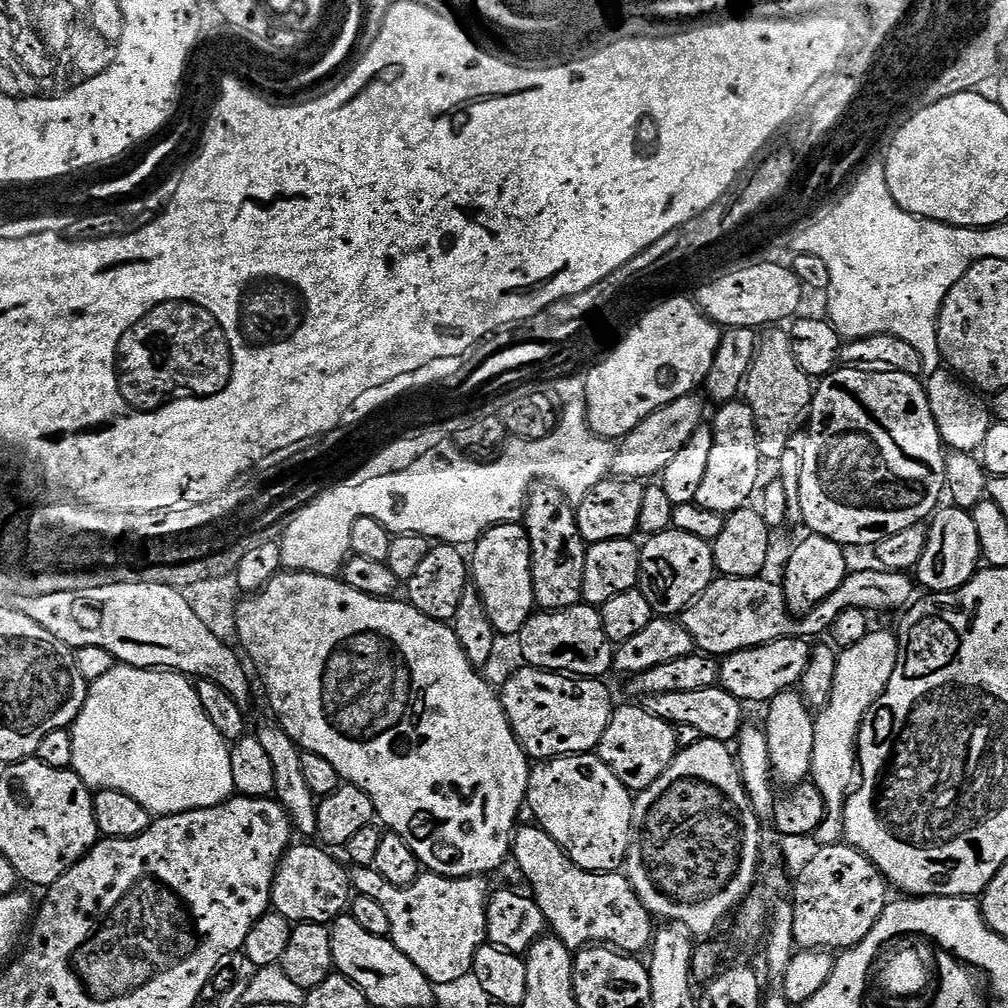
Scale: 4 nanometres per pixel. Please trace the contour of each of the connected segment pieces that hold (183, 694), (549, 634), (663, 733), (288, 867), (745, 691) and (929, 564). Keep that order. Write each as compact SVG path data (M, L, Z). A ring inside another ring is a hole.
M120 664L112 668L110 674L102 674L102 678L91 681L88 697L78 718L72 723L70 731L74 748L71 771L80 775L82 782L88 785L89 789L105 788L106 790L118 790L122 794L130 794L130 798L134 798L134 802L138 802L147 812L151 812L153 817L173 816L183 812L213 808L232 799L236 792L234 774L230 771L229 741L224 740L222 734L218 734L218 730L214 730L214 722L210 722L210 718L206 718L206 710L202 710L202 702L196 693L195 683L181 673L155 668L132 668L128 664Z
M578 603L553 612L533 611L532 617L522 626L518 637L523 663L542 672L558 672L577 678L604 678L613 671L614 645L606 638L599 607Z
M628 704L625 708L617 707L612 713L610 722L606 726L606 734L602 734L598 755L618 778L618 782L625 784L629 792L635 794L646 790L650 782L654 782L670 766L676 757L678 745L676 730L662 718L654 718L642 706L636 708Z
M312 842L293 843L280 860L280 865L276 871L276 877L272 883L272 903L271 907L278 914L282 914L288 920L296 924L326 924L331 925L332 921L349 911L354 895L352 878L349 869L344 869L335 860L333 853L327 847L317 846Z
M784 636L762 646L738 650L719 661L719 687L726 689L741 702L761 700L767 702L778 694L795 689L812 657L809 641L795 636Z
M944 506L931 517L928 524L928 541L922 562L914 569L915 579L929 593L953 592L972 579L981 567L982 557L978 546L978 530L974 527L971 511L955 506Z

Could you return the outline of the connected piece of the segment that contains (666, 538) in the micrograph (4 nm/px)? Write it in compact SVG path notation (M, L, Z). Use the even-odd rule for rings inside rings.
M675 530L649 536L643 541L640 549L638 587L646 602L650 602L657 617L679 617L684 609L692 607L692 603L711 586L717 576L712 545L709 541L694 538L694 534L682 534Z

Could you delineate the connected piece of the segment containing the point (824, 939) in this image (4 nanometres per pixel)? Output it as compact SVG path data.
M847 842L828 844L820 848L808 860L808 865L800 872L800 877L794 880L790 899L794 906L794 938L797 949L823 948L825 950L847 950L853 948L882 918L884 908L890 902L890 885L883 874L862 854Z

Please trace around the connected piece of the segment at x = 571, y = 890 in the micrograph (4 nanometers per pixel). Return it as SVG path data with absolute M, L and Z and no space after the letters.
M517 827L512 837L511 859L516 859L520 872L532 883L530 896L544 915L545 925L550 929L551 935L557 936L567 948L579 950L589 946L607 946L615 948L625 954L640 954L640 951L651 945L654 935L654 918L646 910L646 906L632 889L627 875L620 872L587 872L579 868L569 858L550 834L546 834L540 827Z

